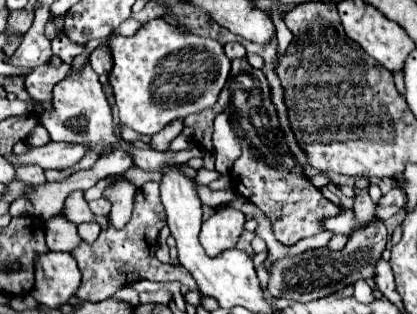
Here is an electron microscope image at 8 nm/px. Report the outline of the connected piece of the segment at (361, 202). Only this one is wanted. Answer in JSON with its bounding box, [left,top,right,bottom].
[354,189,376,227]

